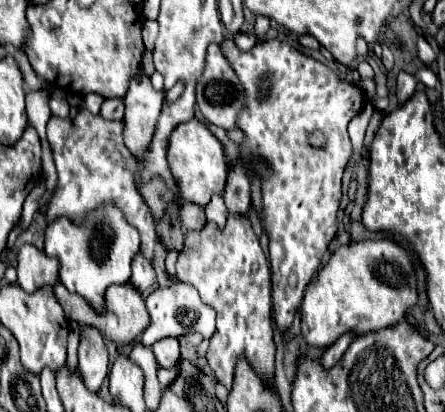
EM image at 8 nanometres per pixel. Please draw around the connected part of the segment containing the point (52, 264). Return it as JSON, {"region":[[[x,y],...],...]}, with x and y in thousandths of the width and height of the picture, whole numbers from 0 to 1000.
{"region":[[[54,592],[36,621],[40,694],[54,709],[76,709],[90,694],[130,684],[130,631],[108,631],[76,592]]]}

